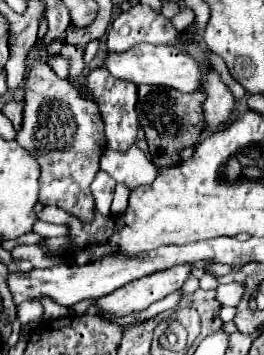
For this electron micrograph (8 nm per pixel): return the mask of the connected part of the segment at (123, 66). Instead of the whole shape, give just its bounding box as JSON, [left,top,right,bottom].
[104,44,202,92]

